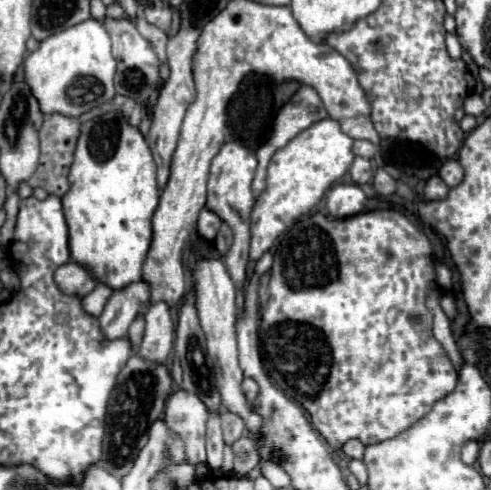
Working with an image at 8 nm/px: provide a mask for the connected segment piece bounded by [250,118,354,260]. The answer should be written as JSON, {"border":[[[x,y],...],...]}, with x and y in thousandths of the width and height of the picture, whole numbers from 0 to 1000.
{"border":[[[664,241],[623,261],[554,318],[542,351],[542,384],[525,400],[509,437],[509,531],[534,527],[534,518],[558,498],[566,482],[603,445],[627,437],[660,404],[672,380],[705,355],[721,327],[717,290],[721,286],[692,265],[684,245]]]}

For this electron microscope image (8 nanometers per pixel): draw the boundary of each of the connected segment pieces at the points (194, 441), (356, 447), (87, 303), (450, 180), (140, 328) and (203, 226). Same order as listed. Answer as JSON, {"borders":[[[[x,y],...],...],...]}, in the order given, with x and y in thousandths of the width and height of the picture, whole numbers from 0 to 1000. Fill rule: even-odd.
{"borders":[[[[379,796],[346,804],[338,820],[334,861],[354,886],[371,894],[379,910],[379,935],[391,951],[420,947],[420,918],[415,918],[420,857],[424,837],[399,804],[387,804]]],[[[709,898],[697,918],[701,918],[701,927],[705,927],[709,935],[729,935],[729,939],[733,939],[733,935],[741,931],[741,914],[745,914],[745,910],[741,910],[737,902],[729,902],[729,898]]],[[[200,580],[200,584],[167,612],[171,633],[175,633],[179,641],[187,641],[187,645],[204,645],[224,604],[228,604],[228,588],[216,584],[216,580]]],[[[908,327],[908,331],[900,335],[900,343],[896,343],[892,355],[896,355],[896,363],[908,371],[912,384],[933,380],[933,371],[941,371],[941,363],[945,363],[945,347],[941,347],[941,339],[933,335],[933,327]]],[[[281,645],[281,649],[273,653],[273,661],[265,665],[265,673],[261,673],[261,690],[265,690],[265,698],[269,698],[269,714],[273,714],[273,718],[281,714],[281,702],[285,702],[285,694],[289,694],[289,678],[293,678],[293,653],[289,653],[289,645]]],[[[415,424],[407,445],[403,445],[403,478],[407,478],[407,486],[432,494],[440,473],[444,473],[444,465],[448,465],[448,457],[452,457],[452,449],[432,429]]]]}

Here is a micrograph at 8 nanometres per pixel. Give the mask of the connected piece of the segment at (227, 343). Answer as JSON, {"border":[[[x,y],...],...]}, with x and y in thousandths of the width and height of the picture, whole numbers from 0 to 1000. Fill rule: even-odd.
{"border":[[[420,527],[420,535],[403,535],[403,551],[395,551],[395,559],[387,559],[387,551],[383,551],[383,567],[387,567],[387,580],[395,584],[399,633],[403,633],[407,665],[420,682],[424,727],[436,735],[436,763],[440,763],[440,784],[444,784],[452,820],[456,820],[460,837],[485,845],[501,861],[501,869],[509,878],[509,894],[525,894],[525,873],[534,865],[534,853],[509,833],[509,824],[497,812],[497,800],[489,792],[497,767],[493,767],[493,751],[485,747],[481,584],[448,527]]]}

